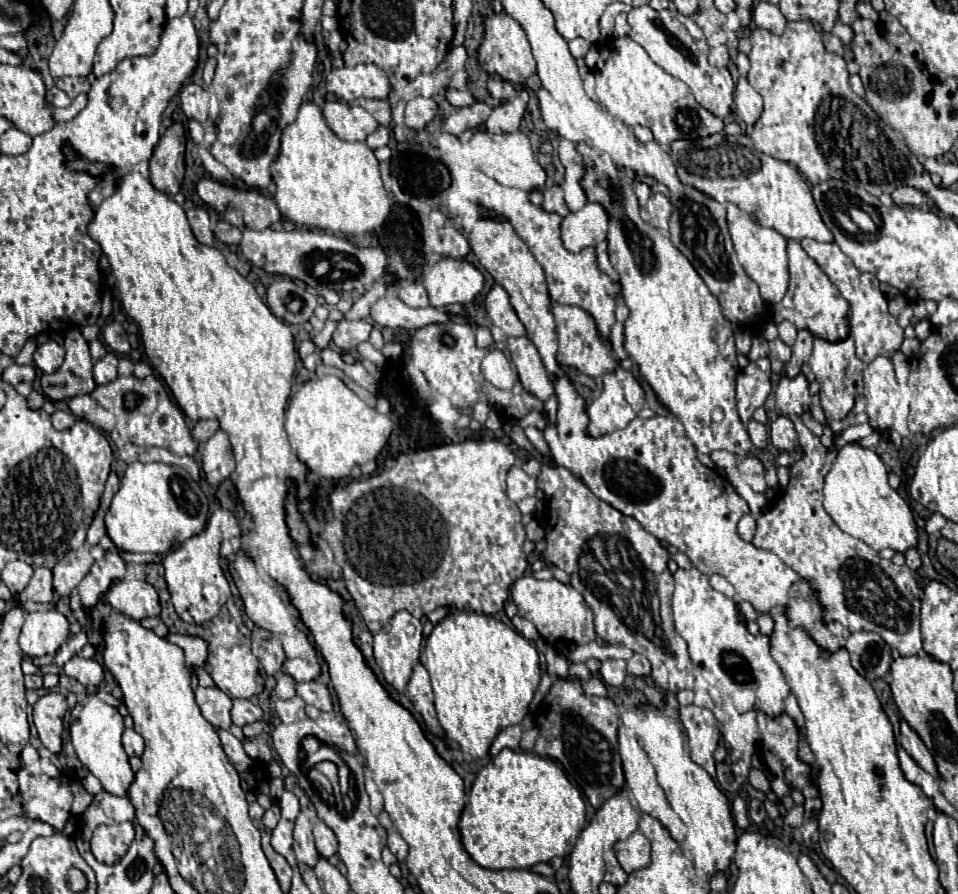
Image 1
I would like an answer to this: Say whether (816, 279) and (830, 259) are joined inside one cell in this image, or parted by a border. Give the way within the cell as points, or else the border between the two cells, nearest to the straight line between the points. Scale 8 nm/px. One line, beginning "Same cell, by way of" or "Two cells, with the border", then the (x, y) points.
Two cells, with the border (800, 242), (805, 253), (819, 265), (823, 273), (831, 280), (831, 283), (839, 289), (841, 295), (849, 302), (850, 336)

